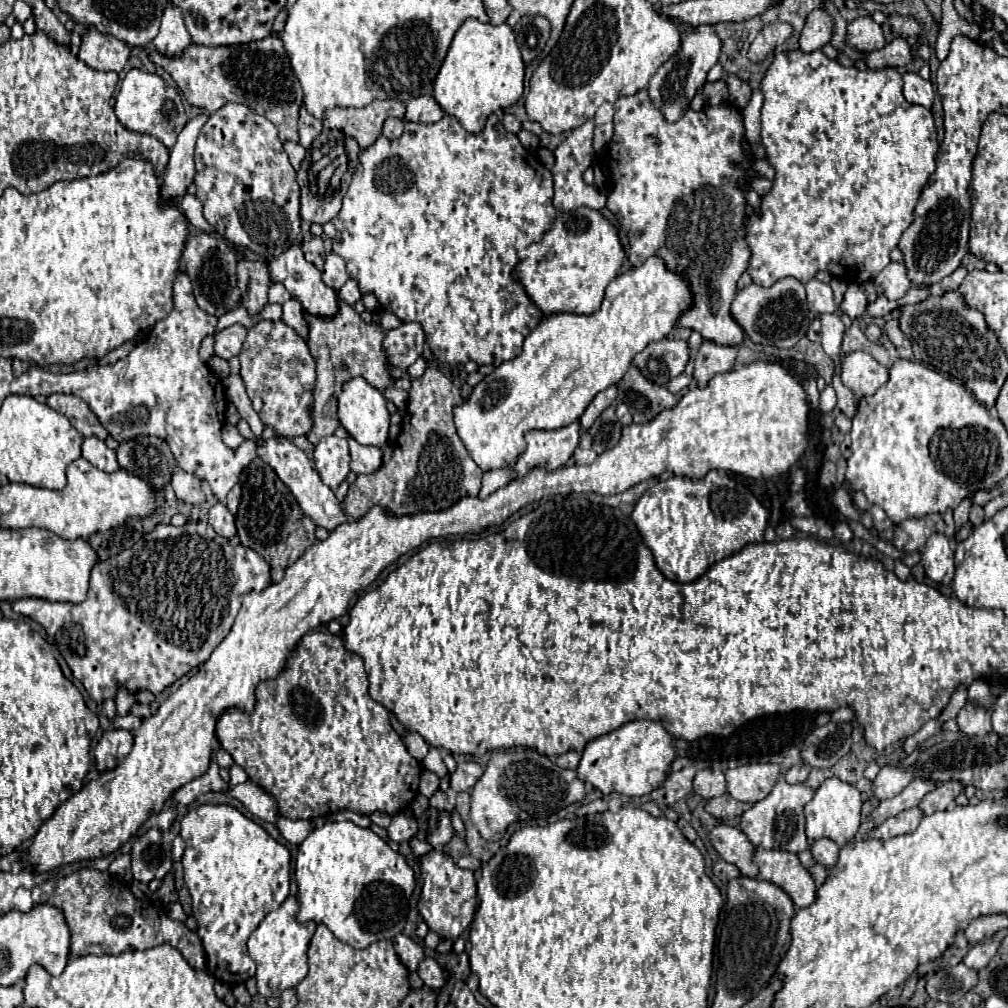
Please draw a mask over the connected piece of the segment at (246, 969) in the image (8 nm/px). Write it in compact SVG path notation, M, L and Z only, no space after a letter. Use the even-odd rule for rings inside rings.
M202 804L196 810L190 810L180 822L180 836L186 844L182 856L184 882L192 896L192 912L198 922L198 936L206 952L208 972L230 988L244 984L256 972L256 964L246 950L246 940L260 920L286 900L290 888L290 852L268 836L260 824L248 820L242 812L226 804Z

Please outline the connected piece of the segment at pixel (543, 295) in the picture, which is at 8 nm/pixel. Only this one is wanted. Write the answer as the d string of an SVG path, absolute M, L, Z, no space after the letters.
M576 208L558 214L552 228L536 244L528 246L512 274L544 316L566 310L574 314L594 314L602 304L606 286L618 276L622 260L624 248L616 228L598 210Z

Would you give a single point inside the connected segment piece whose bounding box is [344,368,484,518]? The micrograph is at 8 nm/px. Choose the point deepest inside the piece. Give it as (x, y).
(430, 470)

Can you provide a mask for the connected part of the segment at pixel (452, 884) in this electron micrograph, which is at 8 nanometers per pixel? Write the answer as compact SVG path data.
M430 850L420 858L420 870L422 870L422 894L418 900L420 916L424 918L428 928L440 936L440 940L452 942L458 940L470 928L478 908L474 872L458 868L450 854L438 850Z

